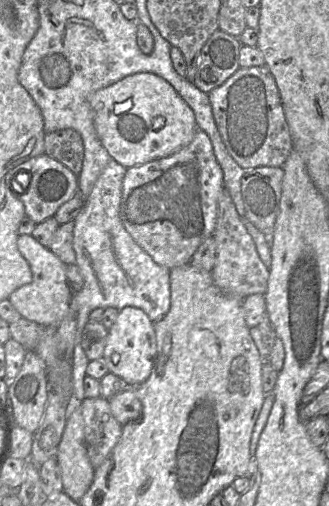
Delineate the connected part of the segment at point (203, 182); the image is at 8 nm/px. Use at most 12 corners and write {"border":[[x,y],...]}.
{"border":[[197,129],[127,168],[119,215],[159,265],[190,263],[217,223],[223,170]]}

